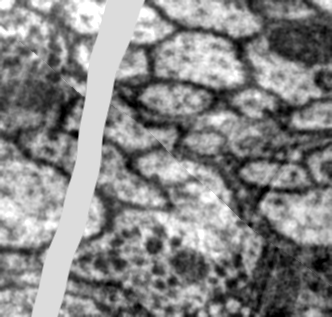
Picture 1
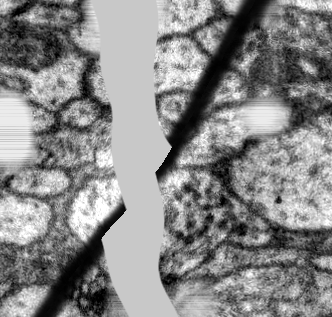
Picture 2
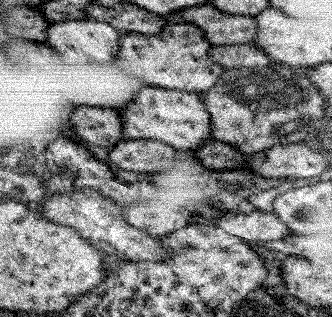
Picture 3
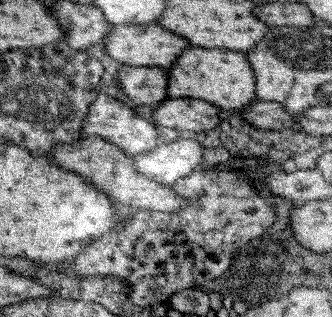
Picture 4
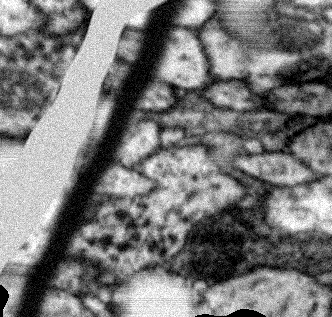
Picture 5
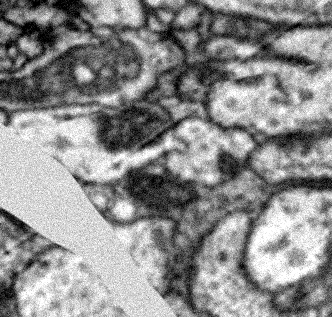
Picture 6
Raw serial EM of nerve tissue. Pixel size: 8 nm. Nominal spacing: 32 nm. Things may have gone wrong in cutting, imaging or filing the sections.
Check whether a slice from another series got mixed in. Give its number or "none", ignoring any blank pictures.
6

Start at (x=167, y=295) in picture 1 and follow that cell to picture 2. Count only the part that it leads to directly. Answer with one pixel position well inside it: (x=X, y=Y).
(x=182, y=214)

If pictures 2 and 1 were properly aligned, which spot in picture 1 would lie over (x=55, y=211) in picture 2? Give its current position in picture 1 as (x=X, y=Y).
(x=261, y=203)

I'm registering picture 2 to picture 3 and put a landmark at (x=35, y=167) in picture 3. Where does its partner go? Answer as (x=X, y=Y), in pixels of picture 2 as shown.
(x=288, y=76)

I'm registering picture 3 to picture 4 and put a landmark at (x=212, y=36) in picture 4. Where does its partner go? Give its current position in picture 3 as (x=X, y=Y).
(x=171, y=77)

